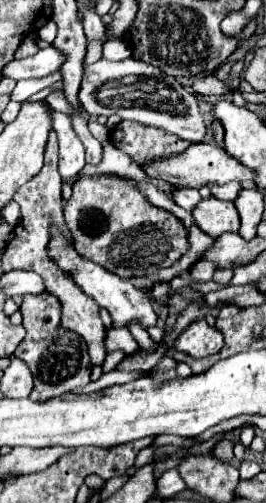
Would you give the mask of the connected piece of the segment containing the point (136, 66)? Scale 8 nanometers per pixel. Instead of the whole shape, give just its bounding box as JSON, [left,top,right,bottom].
[78,58,206,142]

